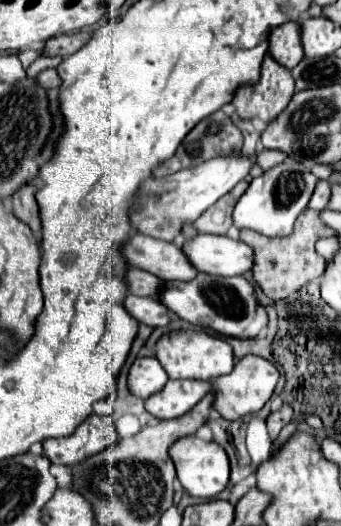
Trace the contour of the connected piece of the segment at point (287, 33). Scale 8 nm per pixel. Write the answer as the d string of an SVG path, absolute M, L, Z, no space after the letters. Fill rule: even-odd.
M286 22L270 34L270 54L286 68L294 68L304 58L300 22Z

